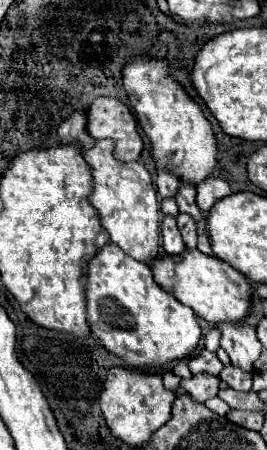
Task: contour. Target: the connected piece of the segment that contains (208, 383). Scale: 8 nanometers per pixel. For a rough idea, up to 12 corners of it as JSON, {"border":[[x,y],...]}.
{"border":[[208,373],[182,381],[182,389],[196,403],[218,395],[220,379]]}

